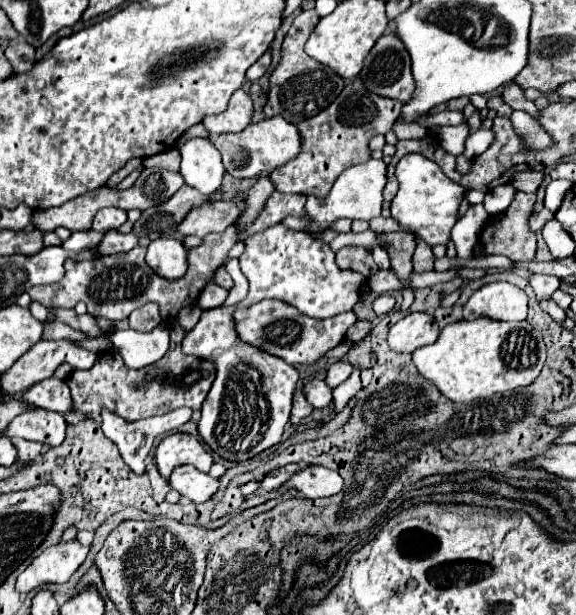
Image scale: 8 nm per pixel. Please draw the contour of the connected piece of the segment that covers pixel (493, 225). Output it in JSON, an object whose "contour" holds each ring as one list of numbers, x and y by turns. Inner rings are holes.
{"contour":[[516,191,515,198,513,198,511,206,507,208,507,212,491,216,483,224,483,228,479,232,479,250,481,250,481,254,485,254,485,256,503,254,509,260,533,260,535,250,537,250,537,238,535,238,535,232,529,230,529,218,534,212,535,202,535,193]]}

